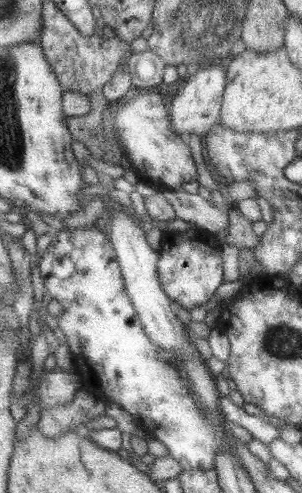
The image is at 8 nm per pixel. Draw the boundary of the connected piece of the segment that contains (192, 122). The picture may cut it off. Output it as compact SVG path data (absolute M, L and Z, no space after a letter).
M225 62L212 63L211 65L200 67L195 75L187 75L171 103L169 103L169 127L173 133L183 138L192 135L192 133L203 137L211 129L212 125L218 124L222 92L227 81L226 70Z

